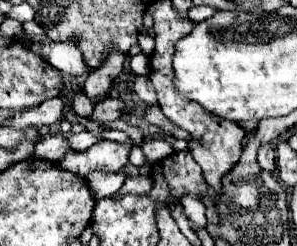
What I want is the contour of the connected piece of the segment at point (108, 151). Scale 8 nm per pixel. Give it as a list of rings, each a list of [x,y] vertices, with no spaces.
[[[103,140],[89,150],[66,154],[59,165],[65,169],[86,178],[91,172],[119,172],[129,162],[131,144],[119,144],[111,140]]]

